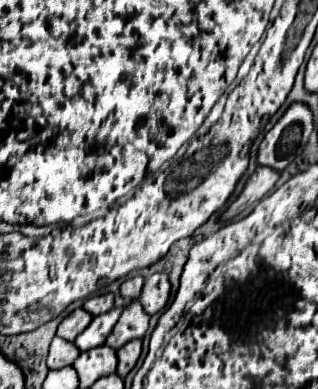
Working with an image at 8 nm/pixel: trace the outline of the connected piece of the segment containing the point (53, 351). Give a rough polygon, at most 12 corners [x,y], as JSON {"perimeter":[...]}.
{"perimeter":[[54,338],[48,368],[70,366],[78,358],[72,342]]}

